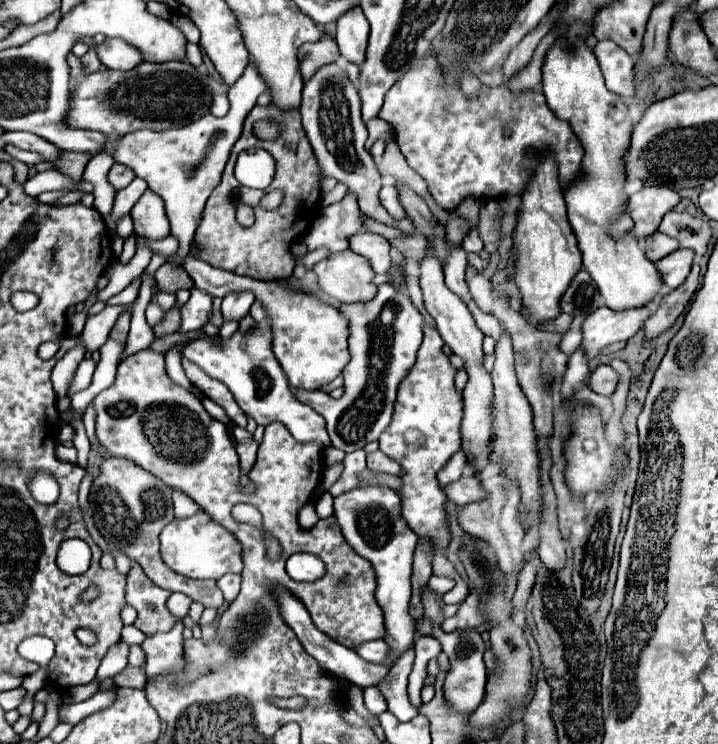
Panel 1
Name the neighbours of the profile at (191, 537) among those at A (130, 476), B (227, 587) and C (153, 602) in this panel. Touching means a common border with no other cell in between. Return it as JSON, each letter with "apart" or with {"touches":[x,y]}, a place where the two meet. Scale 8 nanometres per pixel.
{"A":{"touches":[170,567]},"B":{"touches":[228,572]},"C":"apart"}

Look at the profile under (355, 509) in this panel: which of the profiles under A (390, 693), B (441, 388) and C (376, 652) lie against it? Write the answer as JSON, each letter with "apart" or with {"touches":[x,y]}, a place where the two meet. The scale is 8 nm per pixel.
{"A":{"touches":[400,655]},"B":{"touches":[404,517]},"C":{"touches":[386,651]}}

